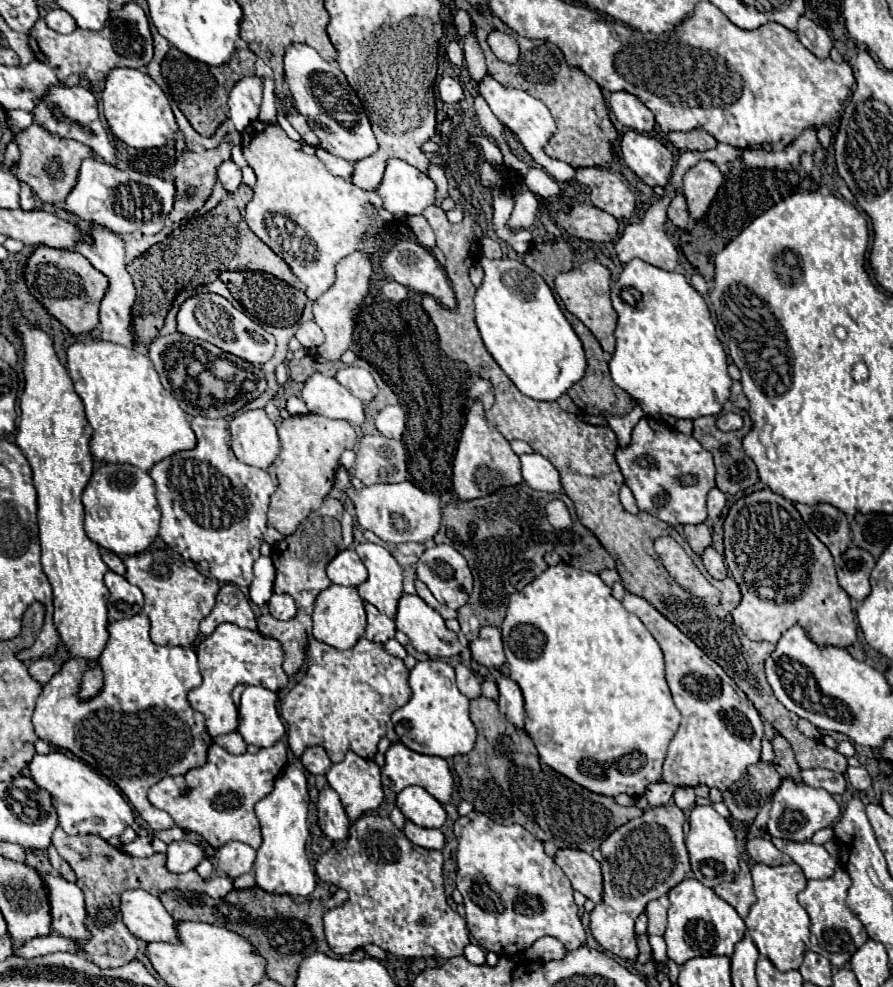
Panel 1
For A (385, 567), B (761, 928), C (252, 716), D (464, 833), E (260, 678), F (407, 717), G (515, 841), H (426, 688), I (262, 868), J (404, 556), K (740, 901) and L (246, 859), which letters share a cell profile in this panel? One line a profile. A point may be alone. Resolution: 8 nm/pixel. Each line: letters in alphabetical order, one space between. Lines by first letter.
A
B
C
D G
E
F H
I
J
K
L

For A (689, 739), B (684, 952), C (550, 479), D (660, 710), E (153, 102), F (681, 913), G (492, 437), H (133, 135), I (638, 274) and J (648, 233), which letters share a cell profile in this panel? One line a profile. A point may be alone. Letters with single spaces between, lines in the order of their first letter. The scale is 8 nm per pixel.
A
B F
C
D
E H
G
I
J

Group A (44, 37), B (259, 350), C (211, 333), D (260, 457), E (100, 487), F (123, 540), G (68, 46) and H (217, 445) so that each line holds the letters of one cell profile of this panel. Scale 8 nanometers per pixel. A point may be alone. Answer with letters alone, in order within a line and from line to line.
A G
B C
D
E F
H

